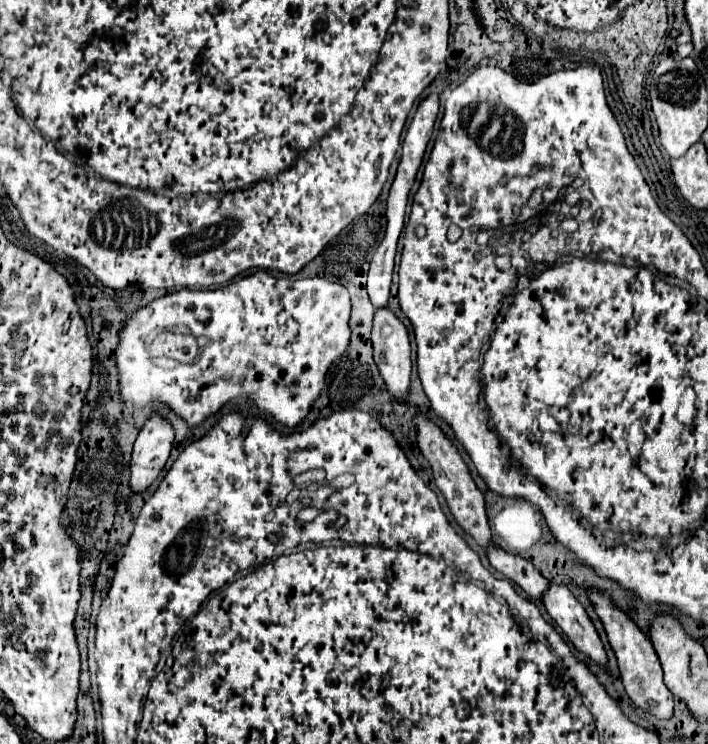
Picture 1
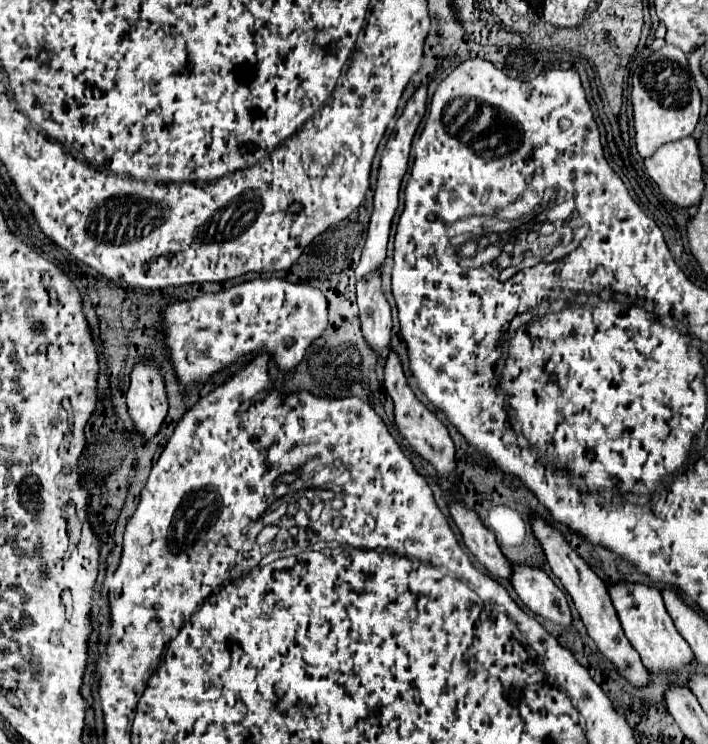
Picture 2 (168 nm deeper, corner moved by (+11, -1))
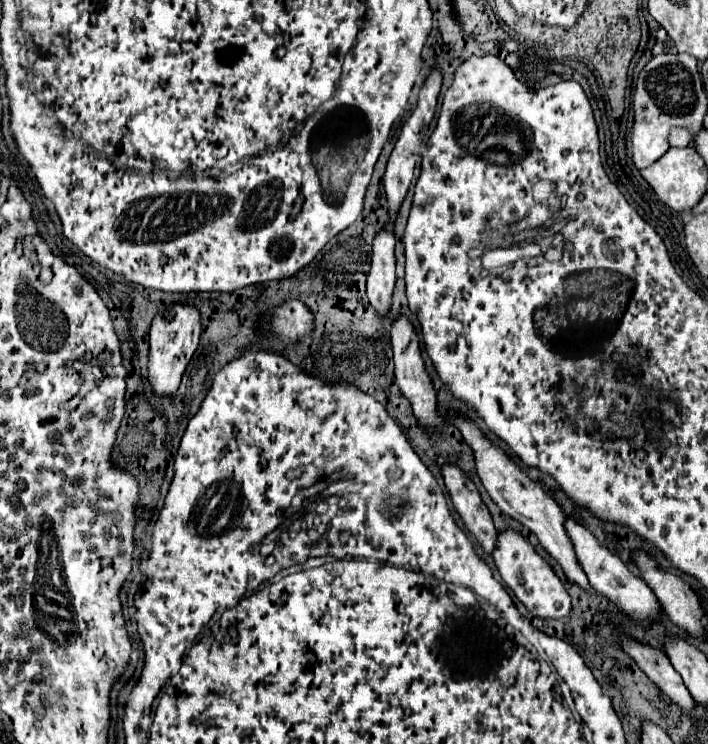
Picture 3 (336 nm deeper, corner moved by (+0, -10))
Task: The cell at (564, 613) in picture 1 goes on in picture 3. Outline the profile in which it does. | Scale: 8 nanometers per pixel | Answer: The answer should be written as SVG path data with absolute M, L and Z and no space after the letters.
M504 529L498 531L496 537L496 549L492 553L494 563L500 571L502 581L514 591L514 595L526 605L526 609L532 615L538 617L564 617L570 613L570 595L564 589L562 581L556 577L552 567L544 561L544 557L538 555L538 551L532 547L532 543L518 531L514 529Z

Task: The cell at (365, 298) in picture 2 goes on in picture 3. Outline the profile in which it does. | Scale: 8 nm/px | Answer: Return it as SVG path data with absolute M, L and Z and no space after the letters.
M382 227L372 241L372 269L368 273L368 299L370 305L386 315L394 289L394 233Z

